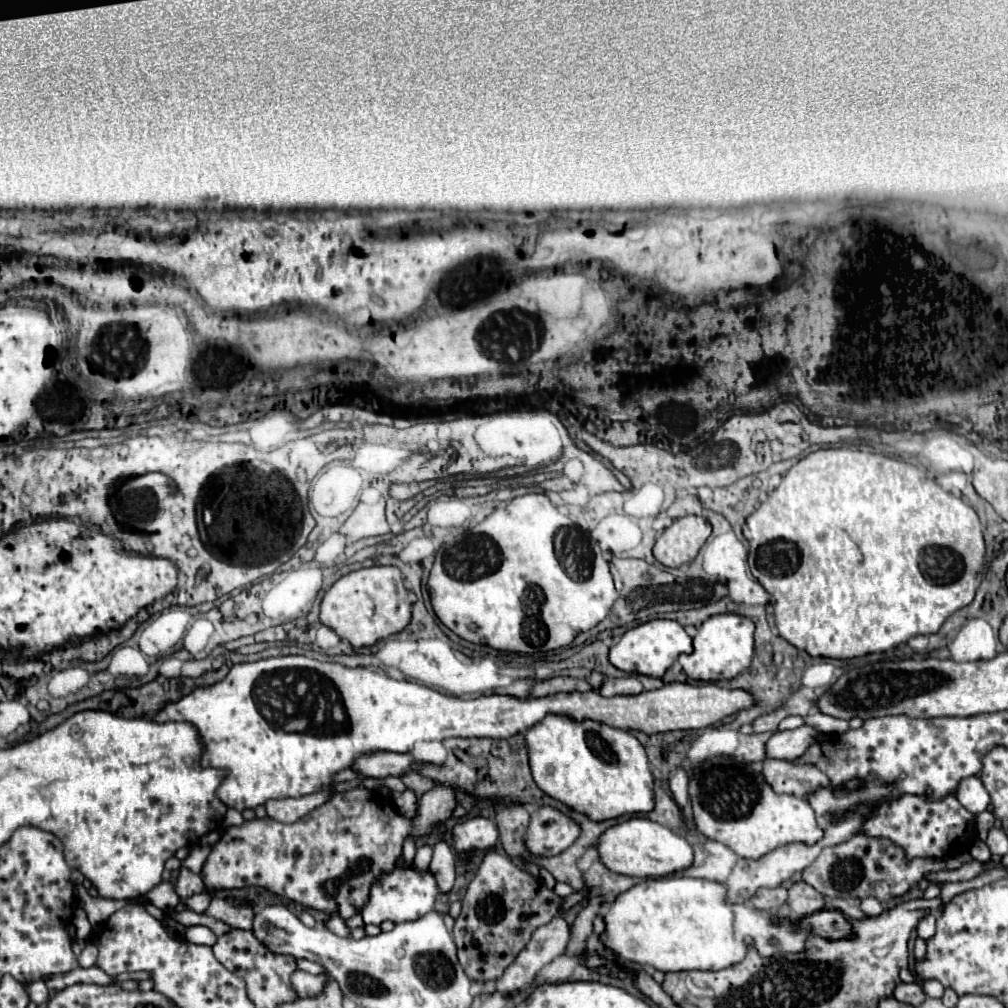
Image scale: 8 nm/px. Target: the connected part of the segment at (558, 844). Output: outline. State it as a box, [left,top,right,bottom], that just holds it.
[526,805,582,855]

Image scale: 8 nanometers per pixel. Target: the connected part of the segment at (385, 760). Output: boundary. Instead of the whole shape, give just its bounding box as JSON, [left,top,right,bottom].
[352,751,414,779]

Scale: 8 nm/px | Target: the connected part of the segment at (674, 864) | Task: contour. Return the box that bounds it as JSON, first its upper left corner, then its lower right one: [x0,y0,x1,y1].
[598,819,692,877]

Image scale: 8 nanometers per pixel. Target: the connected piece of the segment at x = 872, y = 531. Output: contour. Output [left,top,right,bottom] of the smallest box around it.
[744,449,984,659]

